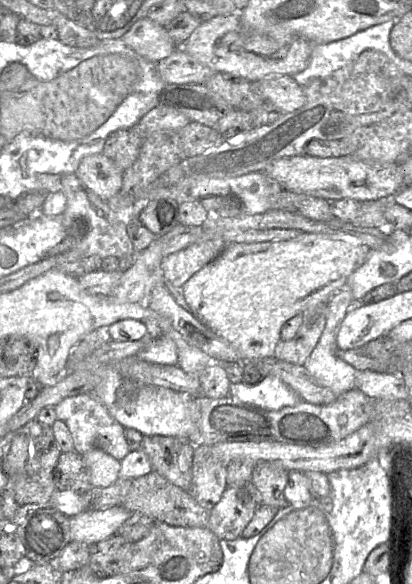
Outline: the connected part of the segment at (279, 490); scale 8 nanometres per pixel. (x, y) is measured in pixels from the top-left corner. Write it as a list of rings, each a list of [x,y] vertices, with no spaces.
[[[261,462],[254,466],[251,481],[260,493],[262,504],[279,509],[286,504],[284,489],[288,482],[287,470]]]

